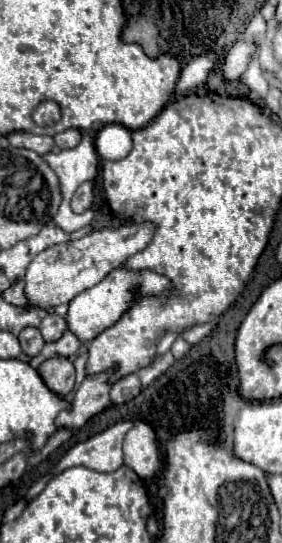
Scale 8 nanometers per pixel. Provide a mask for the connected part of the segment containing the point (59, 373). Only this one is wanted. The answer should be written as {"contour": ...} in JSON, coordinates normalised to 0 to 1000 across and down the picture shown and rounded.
{"contour":[[[199,656],[199,659],[170,659],[163,667],[142,670],[135,678],[149,700],[163,703],[163,711],[177,718],[191,718],[206,729],[241,729],[262,715],[262,670],[227,659],[227,656]]]}

